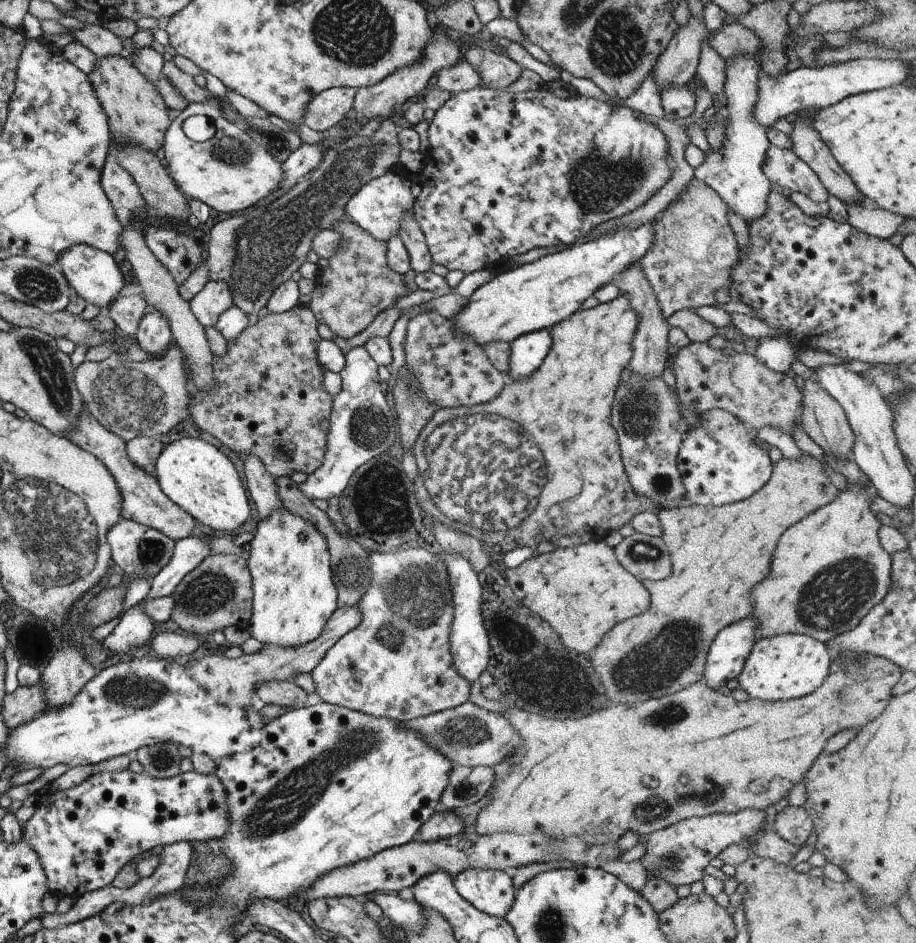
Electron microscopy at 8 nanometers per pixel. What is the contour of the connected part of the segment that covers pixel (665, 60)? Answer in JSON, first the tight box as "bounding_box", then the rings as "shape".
{"bounding_box":[652,16,709,94],"shape":[[[691,16],[672,36],[652,70],[660,94],[670,85],[684,87],[692,82],[697,74],[703,41],[709,34],[705,22]]]}

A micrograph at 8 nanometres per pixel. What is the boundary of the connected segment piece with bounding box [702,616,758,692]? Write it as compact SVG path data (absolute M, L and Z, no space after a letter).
M748 616L724 628L708 650L702 678L708 689L719 692L729 680L738 678L755 644L758 622Z

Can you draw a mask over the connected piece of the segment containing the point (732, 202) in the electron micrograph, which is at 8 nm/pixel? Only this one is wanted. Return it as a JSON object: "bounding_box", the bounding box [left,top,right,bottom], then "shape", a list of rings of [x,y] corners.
{"bounding_box":[694,53,772,226],"shape":[[[744,53],[726,60],[725,84],[722,100],[726,100],[727,124],[723,148],[712,149],[705,154],[704,163],[694,170],[694,178],[714,190],[726,207],[740,216],[748,226],[767,212],[767,199],[772,190],[771,181],[762,171],[766,152],[771,146],[767,129],[754,118],[754,108],[759,92],[759,62]]]}

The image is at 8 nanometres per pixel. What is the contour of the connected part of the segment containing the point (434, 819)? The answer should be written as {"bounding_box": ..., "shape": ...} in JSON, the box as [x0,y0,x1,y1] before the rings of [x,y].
{"bounding_box":[415,807,467,843],"shape":[[[439,807],[435,814],[422,824],[415,839],[422,843],[434,843],[452,836],[456,837],[467,830],[467,823],[456,811]]]}

